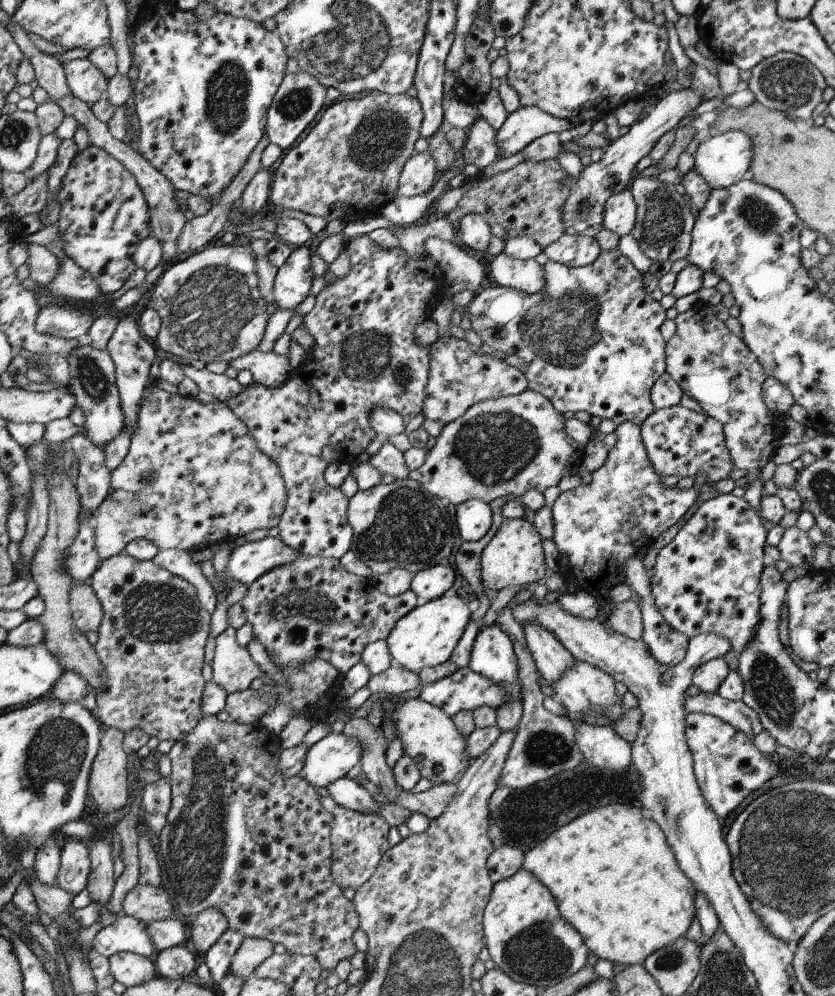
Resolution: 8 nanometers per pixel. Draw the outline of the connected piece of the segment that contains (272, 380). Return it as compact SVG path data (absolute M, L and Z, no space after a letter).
M254 350L246 356L232 360L229 364L238 372L249 370L254 383L266 387L284 385L291 371L288 357L280 356L272 351L265 353Z

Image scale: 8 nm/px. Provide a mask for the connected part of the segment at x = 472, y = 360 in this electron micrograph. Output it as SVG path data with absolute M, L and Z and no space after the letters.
M454 337L439 338L430 346L430 370L428 370L427 398L423 406L423 414L427 419L449 424L461 418L470 406L484 400L517 396L527 390L528 382L524 374L506 364L500 358L484 354L473 354L471 341Z

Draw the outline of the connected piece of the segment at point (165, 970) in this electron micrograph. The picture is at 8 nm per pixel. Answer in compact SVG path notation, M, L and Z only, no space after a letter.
M187 944L168 947L158 951L153 958L156 972L163 978L184 978L197 969L198 954Z

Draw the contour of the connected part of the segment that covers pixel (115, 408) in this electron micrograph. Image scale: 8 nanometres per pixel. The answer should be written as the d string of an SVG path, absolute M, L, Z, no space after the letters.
M91 345L74 348L67 359L71 370L71 381L67 390L75 396L77 406L84 412L86 422L83 428L88 434L88 440L102 447L114 440L124 428L124 412L116 385L114 360L106 349L98 350Z

